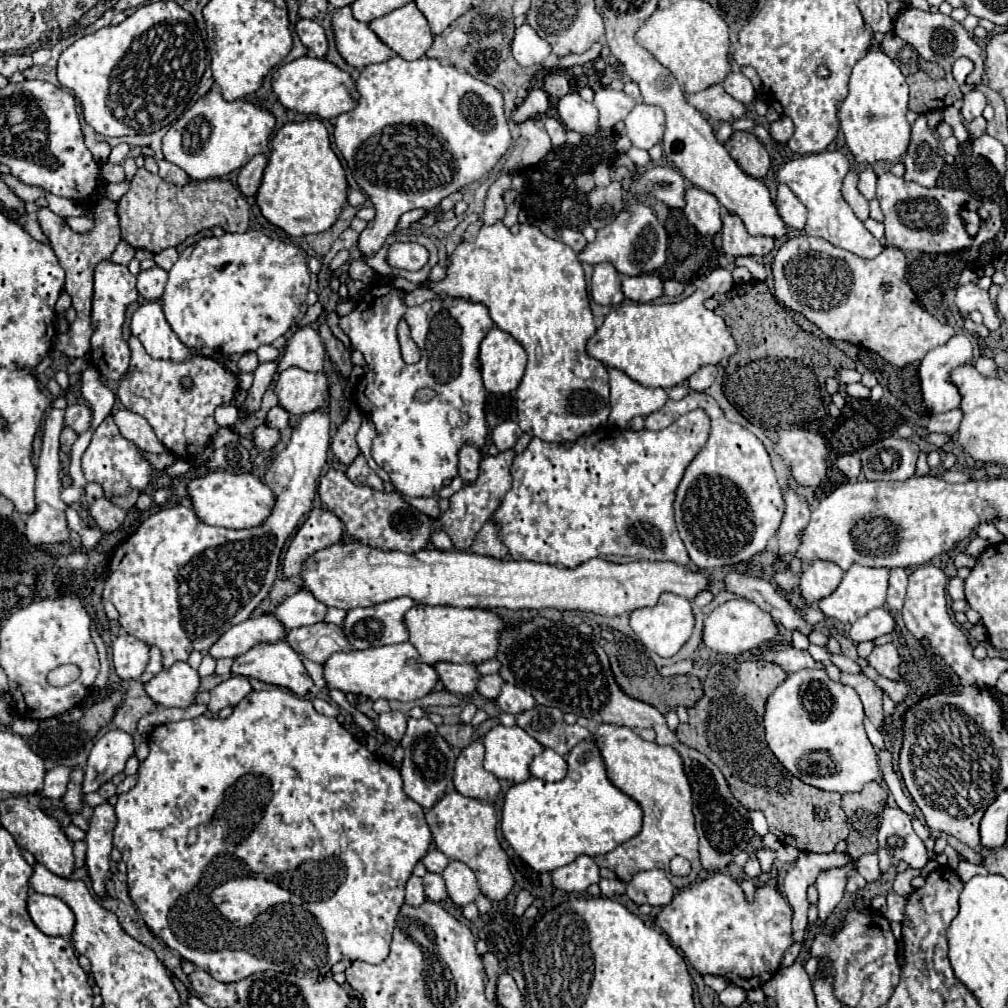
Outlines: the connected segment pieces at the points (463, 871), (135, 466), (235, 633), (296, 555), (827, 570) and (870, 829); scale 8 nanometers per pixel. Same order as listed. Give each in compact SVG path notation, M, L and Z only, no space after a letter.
M451 860L449 866L441 872L441 876L447 884L449 898L453 900L455 906L467 906L469 902L473 902L481 894L475 874L463 862Z
M107 416L101 422L101 426L95 430L89 448L85 450L85 454L81 458L81 468L83 468L83 474L85 474L87 482L97 482L97 484L103 486L107 498L111 498L115 494L117 496L125 496L131 488L145 490L149 480L151 480L151 466L149 466L149 462L145 462L141 458L139 448L133 442L125 440L119 434L119 430L117 430L117 426L115 426L111 416Z
M263 614L259 618L249 618L237 626L231 626L209 648L209 656L215 660L237 658L259 642L277 642L281 638L285 638L285 628L273 616Z
M313 508L305 524L297 530L295 538L291 540L291 546L283 562L283 574L287 578L299 576L301 562L307 556L313 556L317 550L339 542L341 536L343 522L339 522L339 518L331 514L331 510L327 508Z
M827 560L807 562L801 574L801 584L799 584L801 596L809 604L813 604L829 596L831 592L835 592L841 578L843 578L843 570L835 566L835 562L827 562Z
M869 782L861 792L843 794L841 808L847 814L847 854L857 860L861 854L877 850L877 828L881 808L887 800L877 782Z

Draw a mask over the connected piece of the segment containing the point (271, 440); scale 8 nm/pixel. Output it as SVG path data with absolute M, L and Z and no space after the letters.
M259 426L259 430L255 432L255 446L259 450L271 450L279 440L279 432L267 426Z

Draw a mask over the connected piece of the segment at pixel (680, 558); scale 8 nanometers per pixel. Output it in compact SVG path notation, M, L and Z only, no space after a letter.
M693 410L689 414L683 414L679 420L675 420L671 426L653 432L653 430L639 430L639 432L629 432L629 430L613 430L611 432L599 432L599 434L589 434L573 442L569 448L563 444L549 444L543 442L541 438L531 438L529 446L515 456L513 466L511 466L511 476L513 476L513 488L503 496L503 502L495 514L491 514L491 522L497 524L499 532L497 538L509 548L509 554L513 560L533 560L533 562L545 562L545 564L561 564L565 568L575 568L591 558L607 558L611 562L630 562L630 561L669 561L675 564L689 564L687 550L677 534L675 520L673 520L673 500L675 500L675 490L677 484L687 468L687 464L695 458L695 454L701 450L701 444L705 444L709 434L709 418L703 410Z

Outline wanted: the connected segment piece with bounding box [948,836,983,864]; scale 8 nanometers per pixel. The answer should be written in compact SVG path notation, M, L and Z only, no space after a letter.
M948 836L948 844L953 846L957 852L961 852L967 862L971 862L971 864L983 864L983 858L981 858L975 850L971 850L971 848L967 848L967 846L963 846L963 844L959 844L954 837Z

